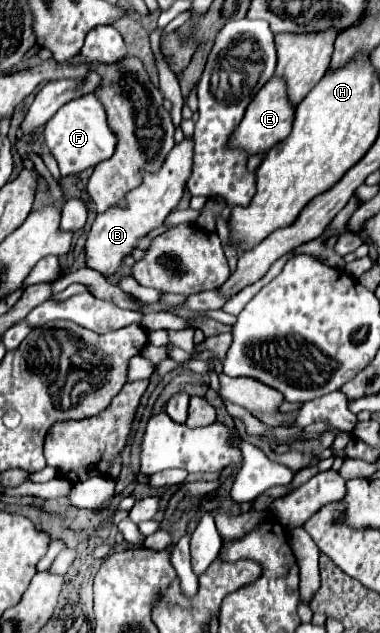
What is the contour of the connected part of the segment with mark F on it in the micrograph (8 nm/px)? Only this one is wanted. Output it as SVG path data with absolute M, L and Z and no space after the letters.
M92 93L60 107L58 113L52 117L52 121L46 123L44 137L50 153L58 161L62 177L78 175L90 167L96 167L100 161L110 159L118 143L118 137L108 125L108 117L102 103Z

